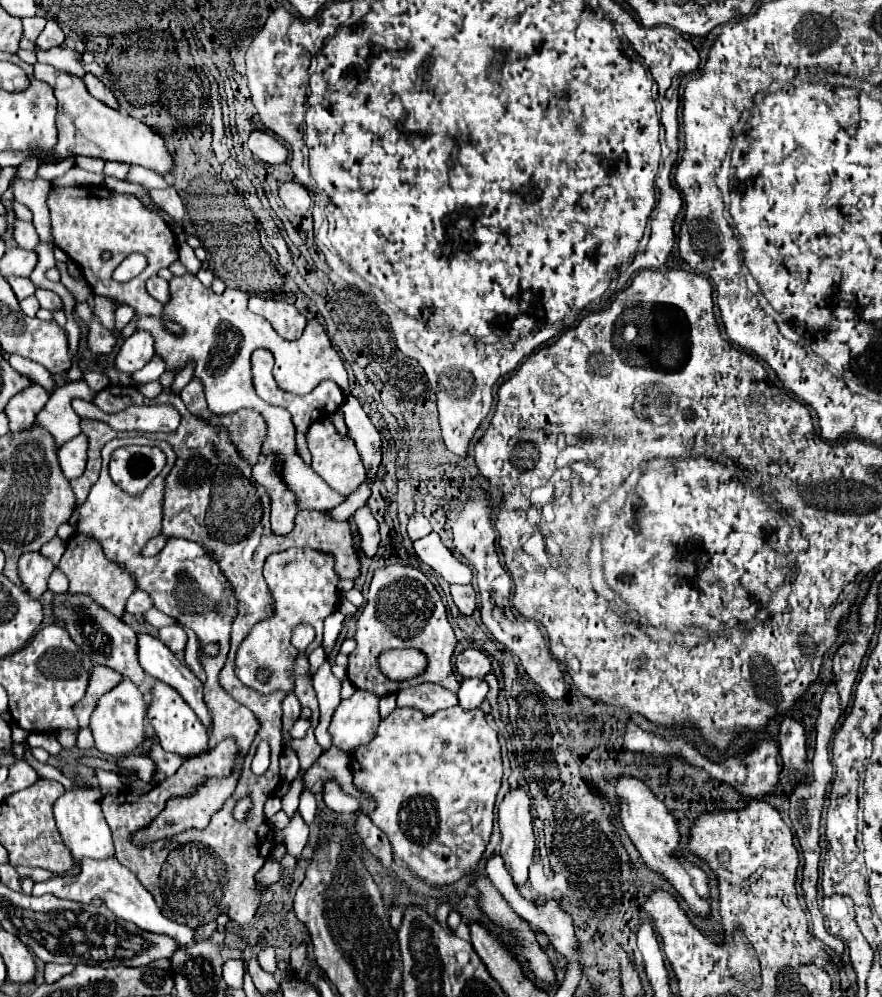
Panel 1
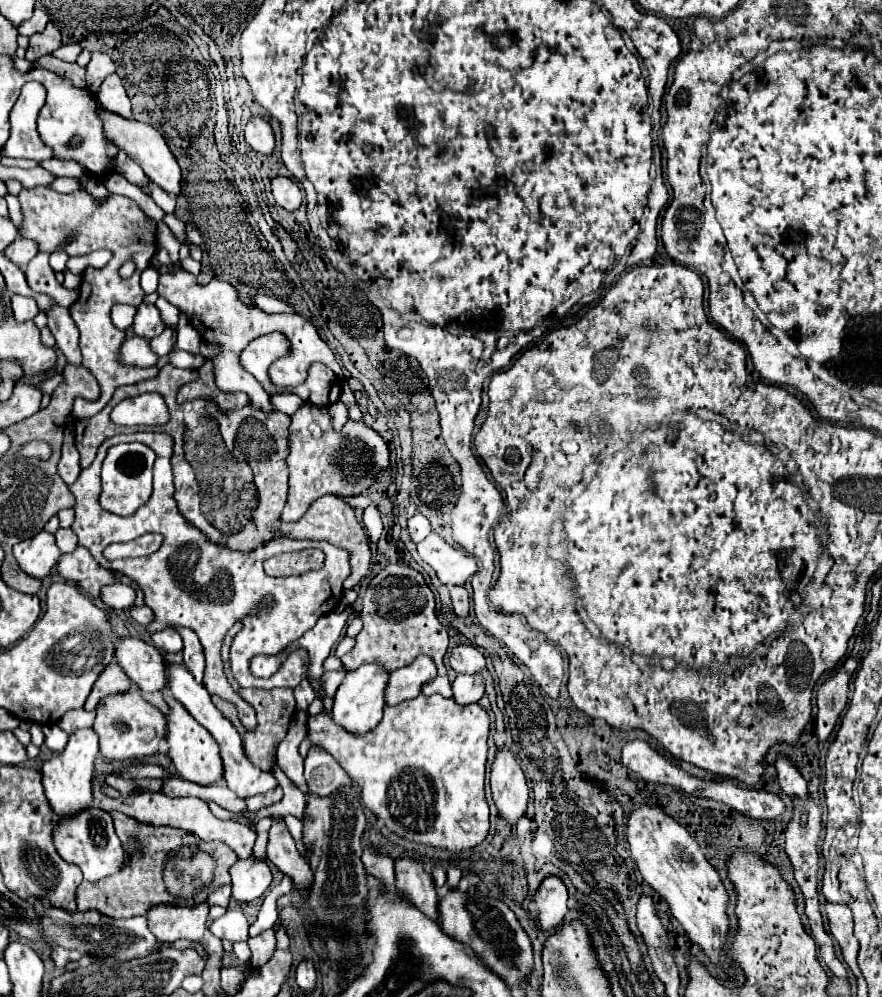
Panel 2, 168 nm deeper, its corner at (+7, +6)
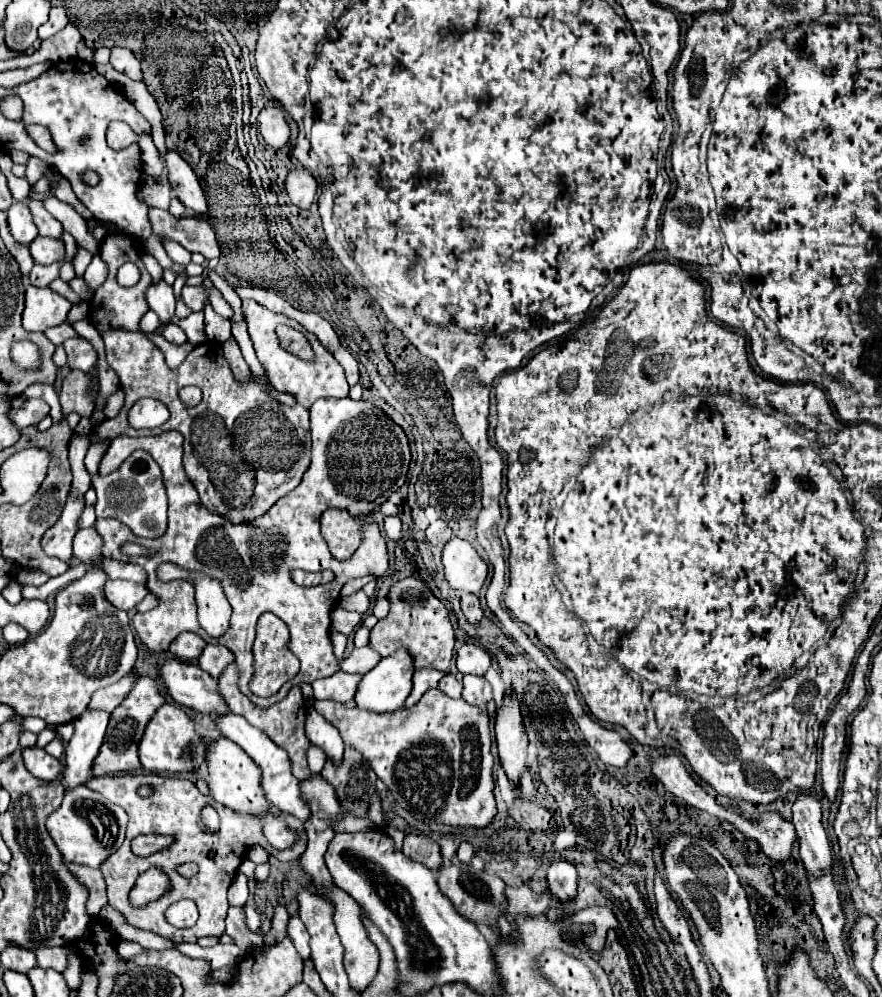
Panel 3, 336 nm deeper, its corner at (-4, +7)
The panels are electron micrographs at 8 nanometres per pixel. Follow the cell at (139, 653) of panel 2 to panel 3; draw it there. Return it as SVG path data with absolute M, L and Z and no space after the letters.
M168 659L160 667L160 675L178 705L194 707L200 713L216 717L230 713L230 707L218 691L218 679L210 677L198 665L186 665L178 659Z

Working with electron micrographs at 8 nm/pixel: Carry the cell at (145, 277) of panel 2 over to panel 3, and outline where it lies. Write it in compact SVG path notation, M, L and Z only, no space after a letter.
M142 251L140 257L142 257L142 263L144 263L146 271L152 275L152 281L160 281L162 279L162 267L158 265L158 261L150 253L146 253L146 251Z

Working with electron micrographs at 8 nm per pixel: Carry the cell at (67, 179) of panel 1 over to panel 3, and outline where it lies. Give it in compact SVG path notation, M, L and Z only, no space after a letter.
M52 197L52 203L44 203L46 211L58 219L62 223L62 227L74 235L74 239L78 241L78 245L82 245L84 249L88 249L92 255L98 255L100 245L94 241L94 237L90 233L86 233L86 221L66 203L58 201L56 197Z

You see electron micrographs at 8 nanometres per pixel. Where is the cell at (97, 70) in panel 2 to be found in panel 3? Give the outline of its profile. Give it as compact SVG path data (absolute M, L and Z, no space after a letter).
M114 47L112 49L112 57L110 63L116 71L124 73L126 77L134 79L134 81L142 81L142 69L140 69L140 61L134 57L134 53L130 49L122 49L122 47Z

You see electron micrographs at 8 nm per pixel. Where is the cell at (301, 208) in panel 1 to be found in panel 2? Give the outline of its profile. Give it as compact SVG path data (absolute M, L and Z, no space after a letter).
M275 176L271 180L271 190L273 190L273 198L277 200L279 206L283 206L285 210L297 210L301 206L301 188L297 186L295 180L287 178L287 176Z

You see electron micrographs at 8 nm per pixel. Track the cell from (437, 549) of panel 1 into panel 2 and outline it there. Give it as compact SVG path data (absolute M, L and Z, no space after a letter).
M431 532L423 542L417 544L417 552L425 564L429 564L437 578L443 584L459 584L463 586L469 576L477 572L475 558L459 552L451 544L447 544L437 532Z

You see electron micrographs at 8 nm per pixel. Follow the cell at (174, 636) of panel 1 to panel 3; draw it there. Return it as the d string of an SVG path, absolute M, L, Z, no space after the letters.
M180 633L170 645L170 653L180 661L198 661L204 647L206 641L196 633Z

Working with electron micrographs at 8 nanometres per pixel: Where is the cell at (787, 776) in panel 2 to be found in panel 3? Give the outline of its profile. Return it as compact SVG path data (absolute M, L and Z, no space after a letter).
M800 793L792 807L792 823L798 833L800 857L806 871L820 879L824 873L832 873L832 849L822 825L822 805L818 797L810 793Z

